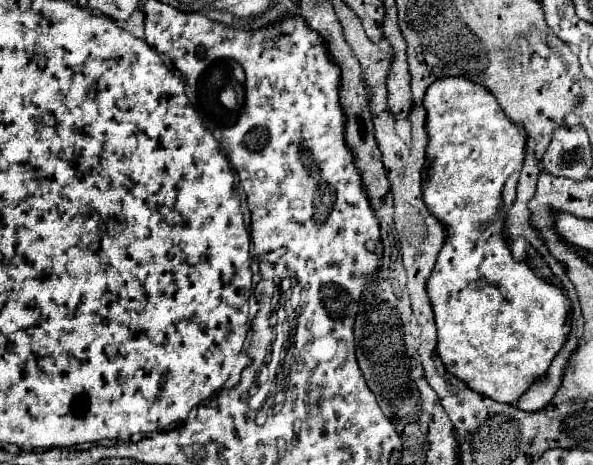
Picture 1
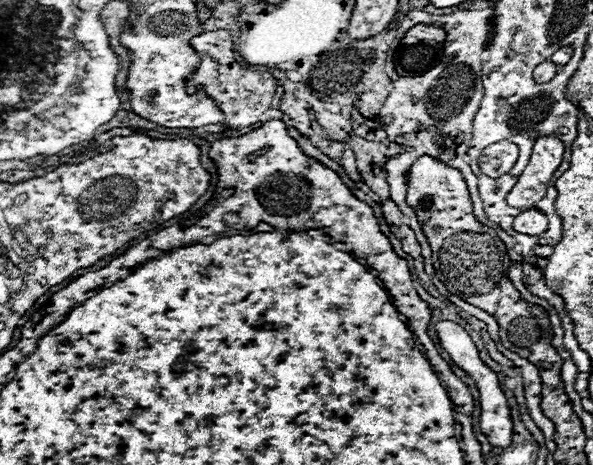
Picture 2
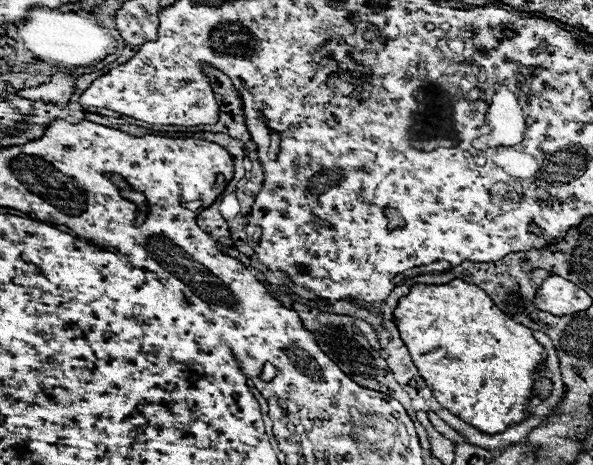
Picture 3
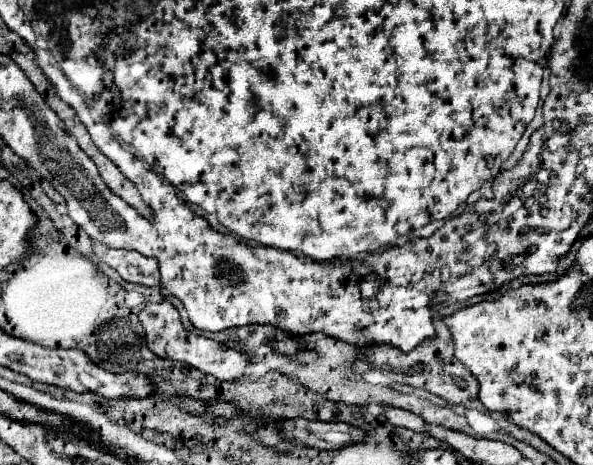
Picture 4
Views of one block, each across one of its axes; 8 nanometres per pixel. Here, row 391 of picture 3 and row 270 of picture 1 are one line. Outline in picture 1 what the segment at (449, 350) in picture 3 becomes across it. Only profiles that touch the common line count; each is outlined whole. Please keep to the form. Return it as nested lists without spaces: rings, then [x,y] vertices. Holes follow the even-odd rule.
[[[458,76],[438,78],[424,96],[426,110],[426,164],[428,180],[422,182],[426,208],[446,230],[446,240],[438,252],[438,262],[426,282],[426,292],[434,310],[438,342],[436,350],[448,374],[454,374],[470,390],[496,402],[516,402],[526,388],[540,378],[570,332],[570,302],[558,286],[538,278],[524,260],[516,260],[502,234],[502,218],[514,204],[516,180],[524,162],[526,134],[502,112],[498,100],[484,86]]]

